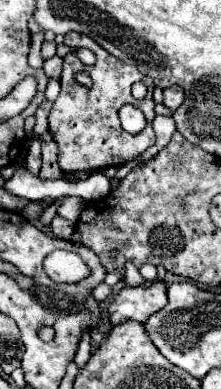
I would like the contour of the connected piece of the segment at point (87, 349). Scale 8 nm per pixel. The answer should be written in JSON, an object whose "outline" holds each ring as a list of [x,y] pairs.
{"outline":[[[83,337],[75,355],[75,365],[81,369],[89,361],[89,355],[91,355],[91,337]]]}

